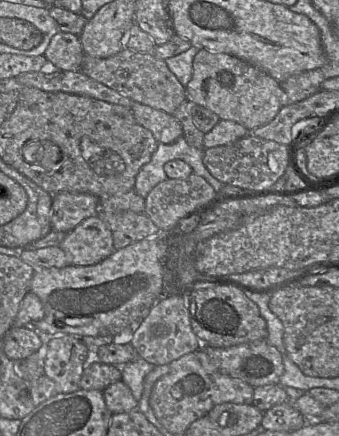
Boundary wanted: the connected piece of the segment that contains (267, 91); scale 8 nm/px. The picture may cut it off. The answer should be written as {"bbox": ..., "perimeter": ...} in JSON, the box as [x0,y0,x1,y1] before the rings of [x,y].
{"bbox":[185,48,287,131],"perimeter":[[[201,48],[194,57],[192,78],[185,90],[187,101],[212,111],[221,120],[234,121],[249,131],[270,123],[280,109],[287,105],[287,97],[281,84],[269,74],[235,56],[214,53],[205,48]]]}

